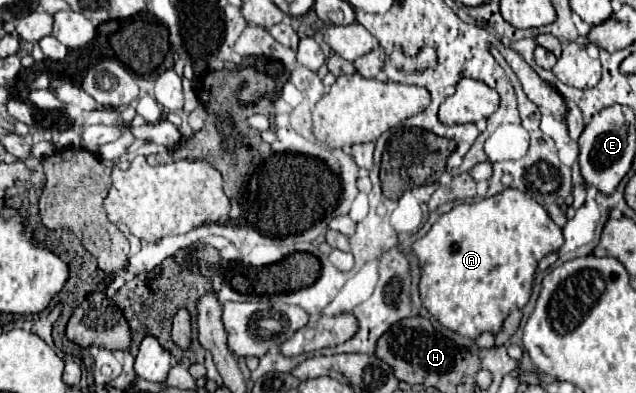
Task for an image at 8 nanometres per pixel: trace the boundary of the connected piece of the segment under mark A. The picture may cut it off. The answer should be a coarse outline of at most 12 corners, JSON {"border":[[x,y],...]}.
{"border":[[510,188],[414,242],[448,330],[496,334],[562,228]]}

